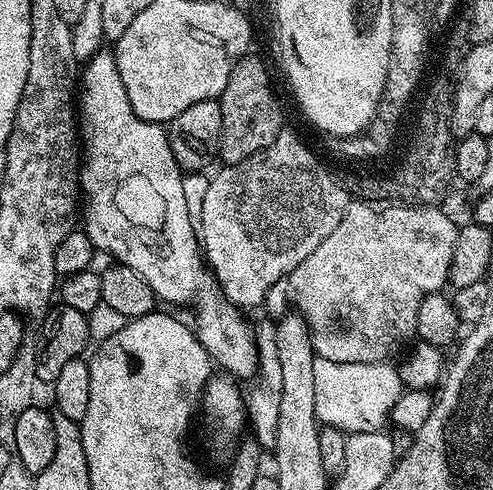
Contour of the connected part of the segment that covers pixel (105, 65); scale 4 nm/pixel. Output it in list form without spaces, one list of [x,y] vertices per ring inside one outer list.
[[[101,53],[83,64],[82,74],[78,79],[78,131],[82,136],[82,166],[80,168],[80,189],[82,192],[82,230],[90,237],[97,252],[109,255],[113,260],[122,257],[122,265],[142,265],[132,255],[142,255],[140,249],[130,249],[130,237],[102,237],[102,223],[116,221],[118,229],[124,223],[148,223],[158,221],[162,213],[162,221],[166,217],[168,203],[168,231],[174,241],[174,269],[142,269],[143,280],[150,285],[157,300],[168,303],[196,303],[196,323],[194,330],[196,339],[206,349],[217,368],[223,369],[233,377],[240,375],[256,375],[260,365],[260,352],[256,350],[256,332],[253,324],[244,320],[245,312],[229,303],[220,294],[220,288],[209,268],[202,262],[202,244],[198,238],[198,227],[194,222],[194,211],[188,208],[188,195],[184,192],[184,179],[180,167],[174,161],[174,153],[170,149],[168,132],[159,123],[142,121],[138,113],[130,105],[130,97],[126,97],[126,85],[122,85],[122,76],[118,74],[116,56],[112,53]]]

